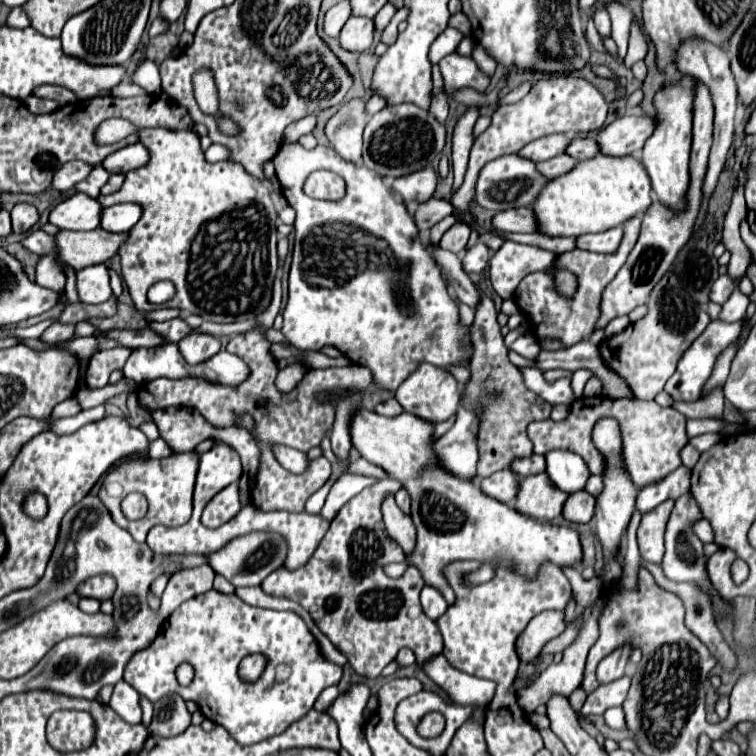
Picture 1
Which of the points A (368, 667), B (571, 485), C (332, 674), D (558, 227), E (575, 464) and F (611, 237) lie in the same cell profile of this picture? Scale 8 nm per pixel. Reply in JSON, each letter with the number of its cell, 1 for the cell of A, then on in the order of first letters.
{"A":1,"B":2,"C":3,"D":4,"E":2,"F":5}

